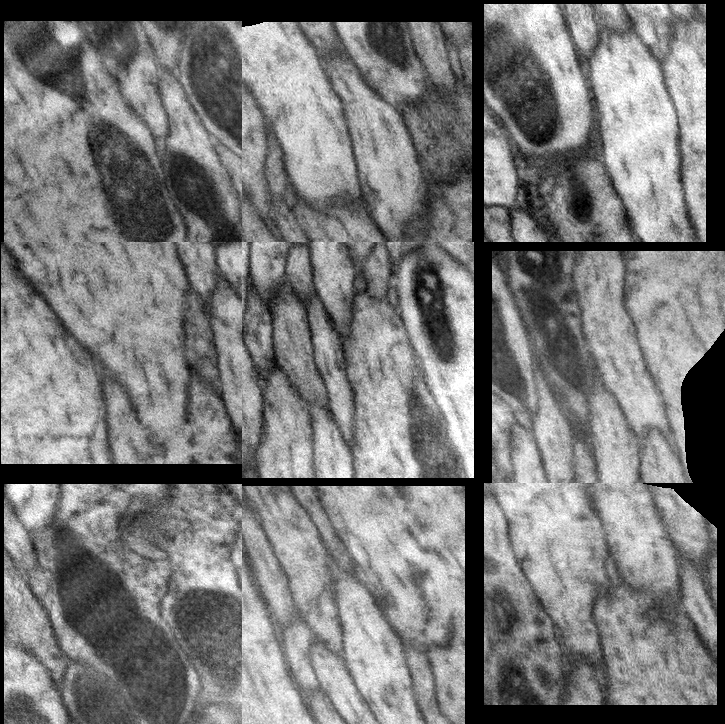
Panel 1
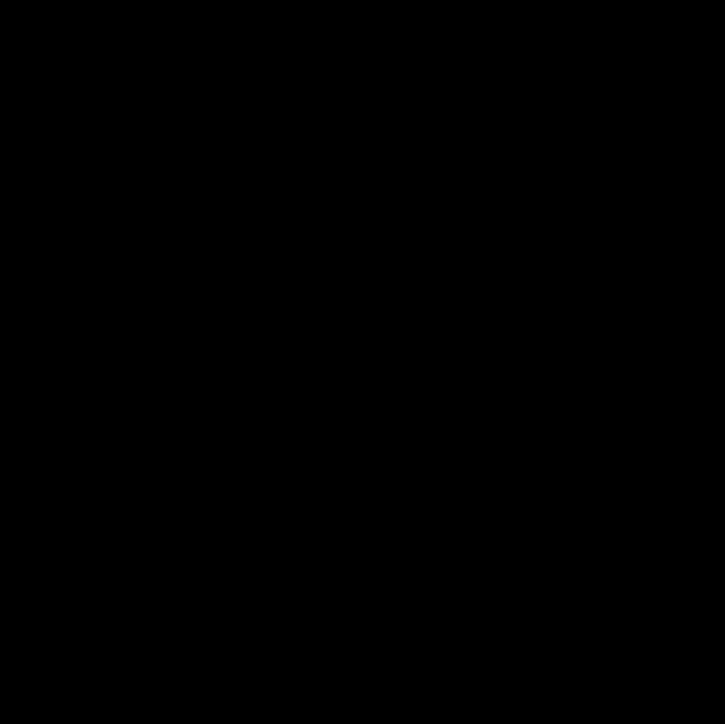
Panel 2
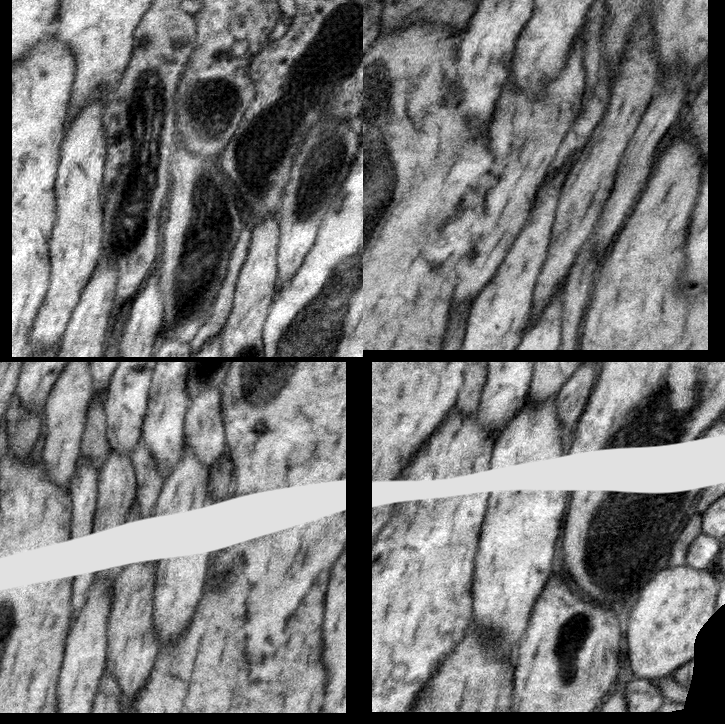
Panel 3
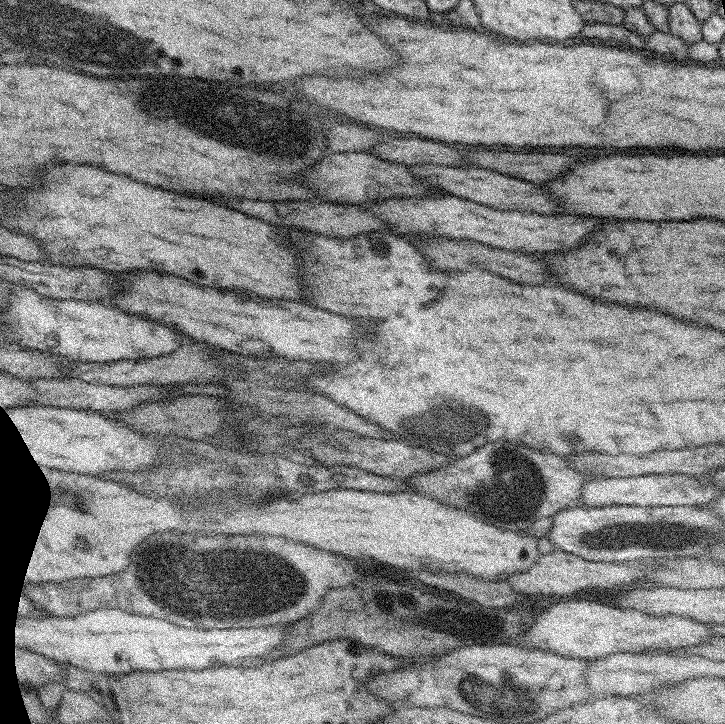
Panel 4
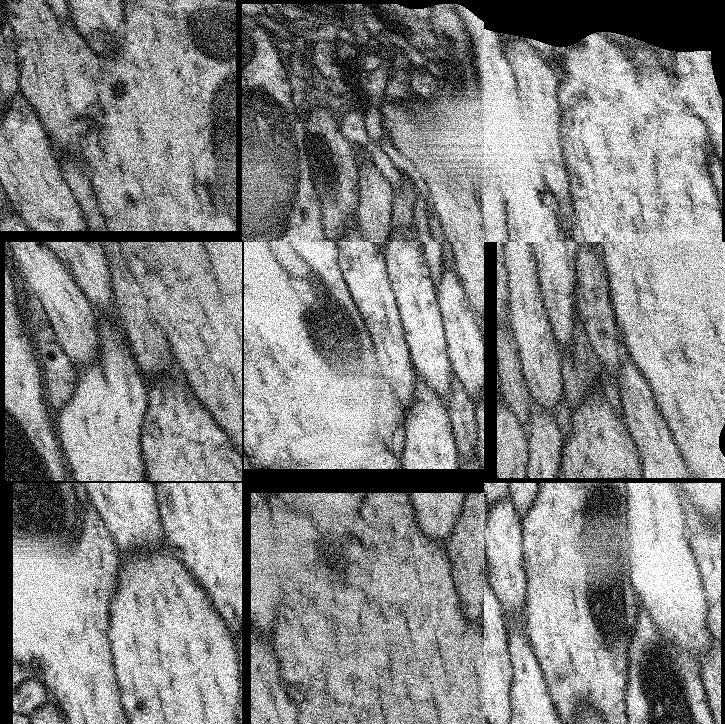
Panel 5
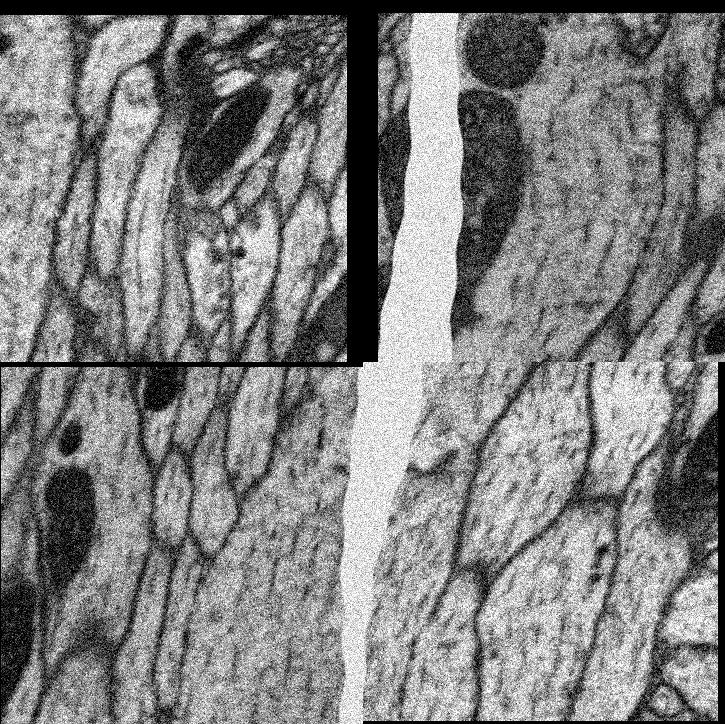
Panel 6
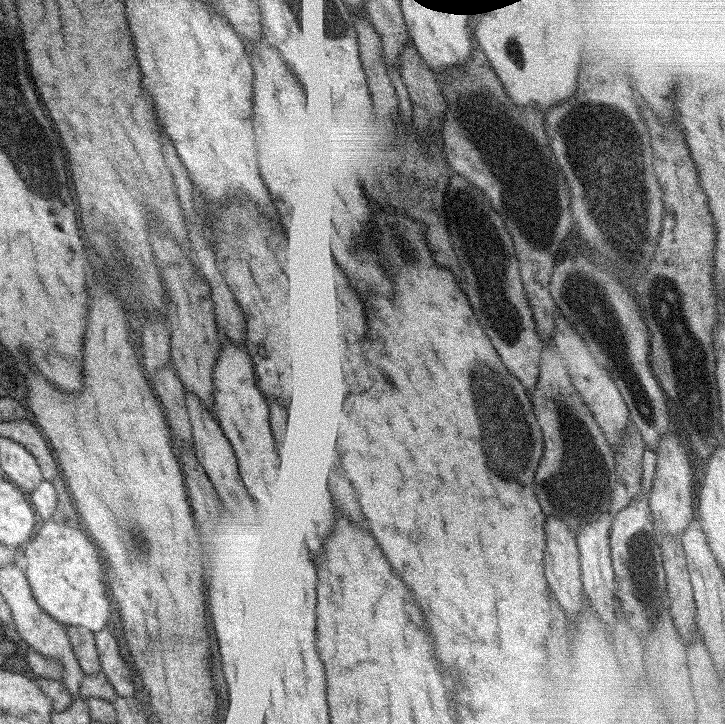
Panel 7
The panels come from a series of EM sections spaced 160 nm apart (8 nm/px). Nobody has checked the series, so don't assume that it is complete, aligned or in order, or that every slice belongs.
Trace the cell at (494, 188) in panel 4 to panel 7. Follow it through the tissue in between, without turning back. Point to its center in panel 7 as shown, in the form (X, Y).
(212, 451)

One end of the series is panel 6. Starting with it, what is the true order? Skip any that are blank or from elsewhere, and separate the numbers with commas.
6, 5, 3, 1, 7, 4

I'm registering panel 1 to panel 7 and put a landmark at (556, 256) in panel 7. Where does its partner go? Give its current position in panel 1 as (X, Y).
(181, 42)

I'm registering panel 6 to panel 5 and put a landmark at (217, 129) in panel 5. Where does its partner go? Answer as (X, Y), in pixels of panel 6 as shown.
(516, 156)

